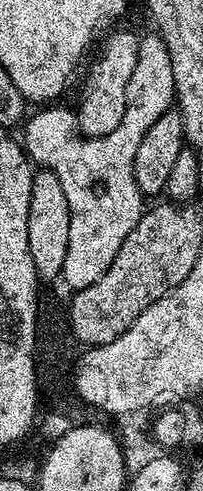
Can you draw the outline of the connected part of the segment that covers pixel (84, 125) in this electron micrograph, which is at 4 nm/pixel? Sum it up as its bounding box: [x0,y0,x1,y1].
[76,30,138,138]

